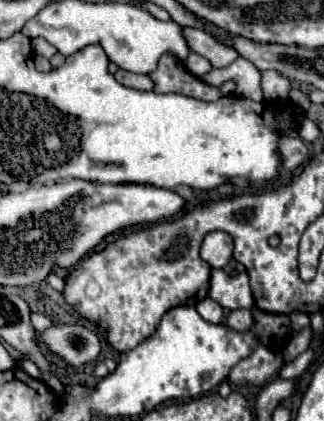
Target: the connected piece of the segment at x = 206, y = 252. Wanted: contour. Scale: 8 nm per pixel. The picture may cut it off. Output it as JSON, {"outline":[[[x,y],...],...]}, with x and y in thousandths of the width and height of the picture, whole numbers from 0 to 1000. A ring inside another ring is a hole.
{"outline":[[[660,551],[667,561],[636,561],[617,589],[623,618],[636,618],[654,637],[691,637],[716,613],[716,565],[698,551]]]}

